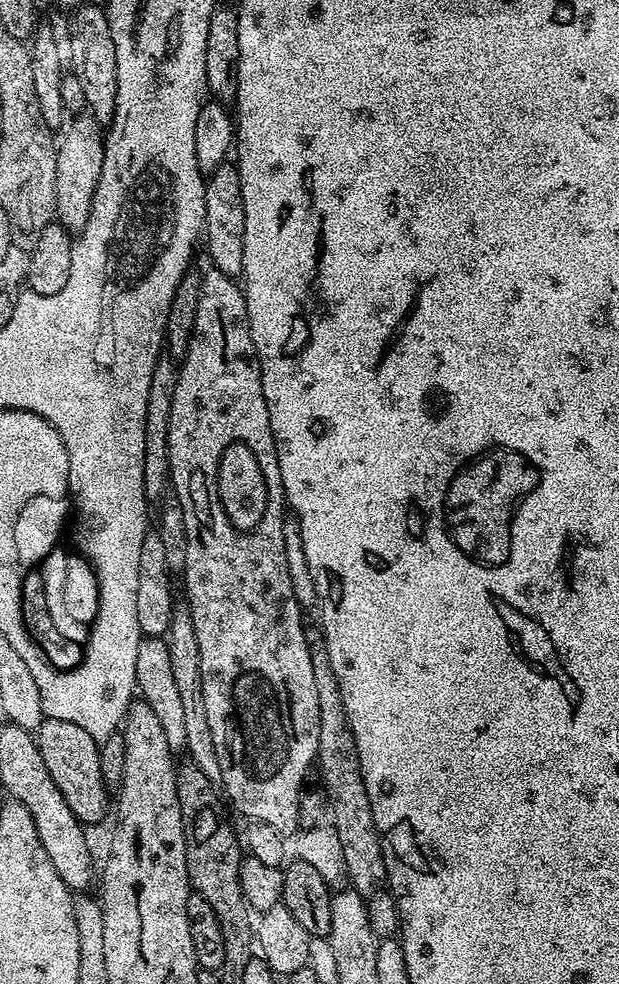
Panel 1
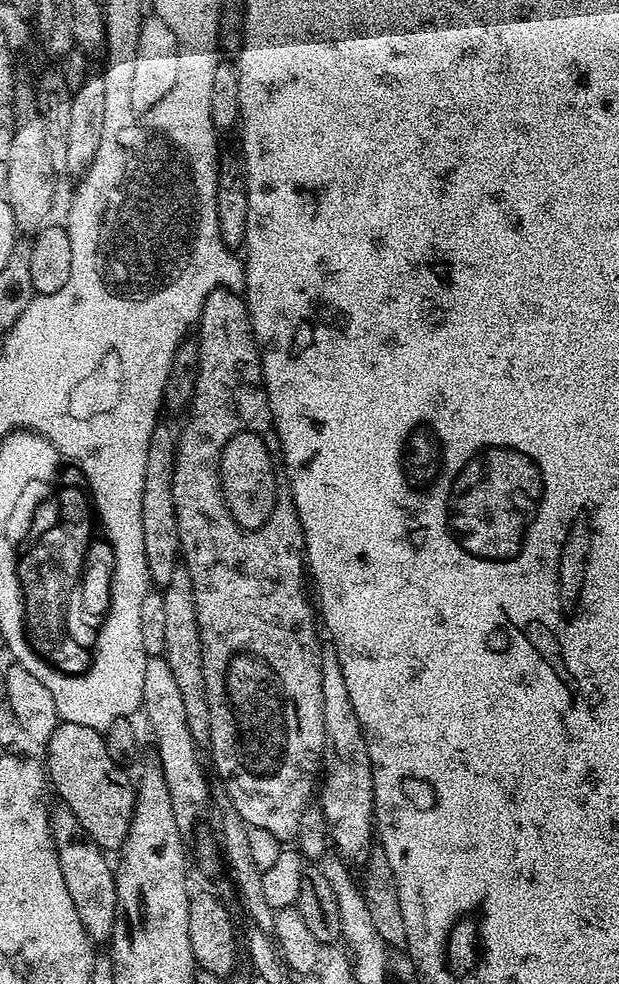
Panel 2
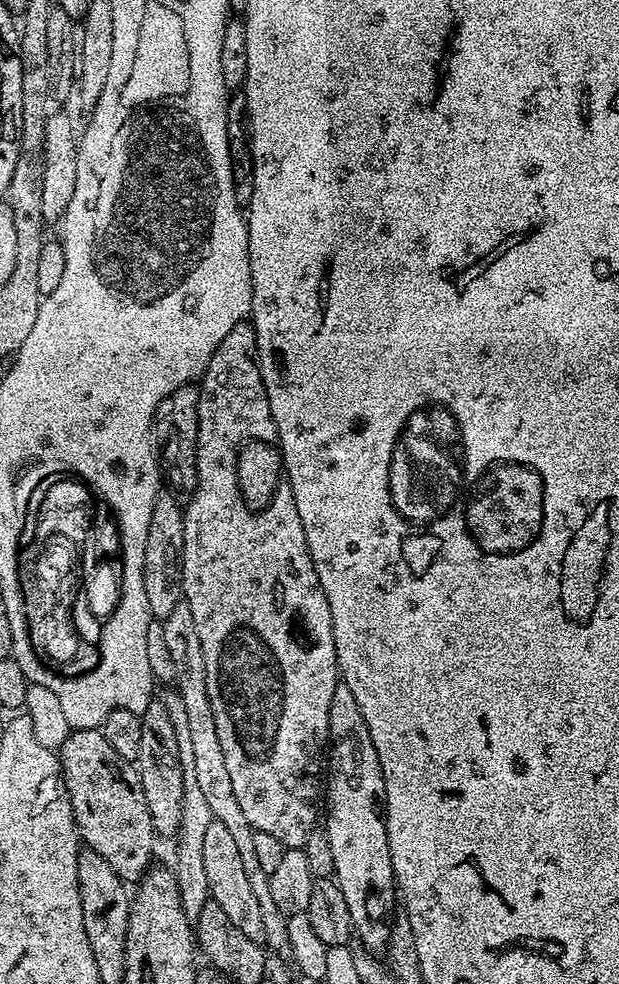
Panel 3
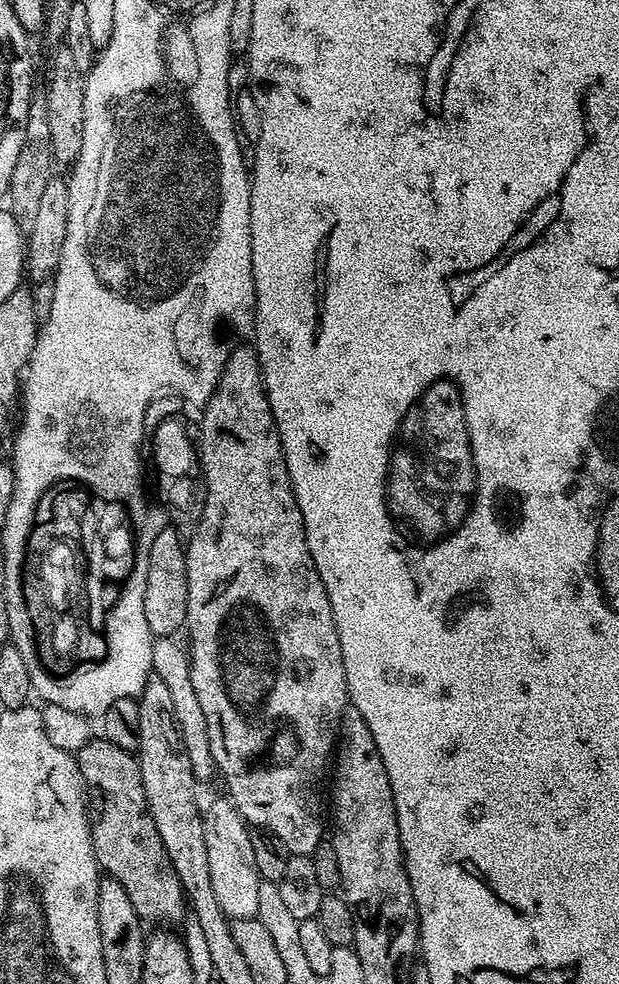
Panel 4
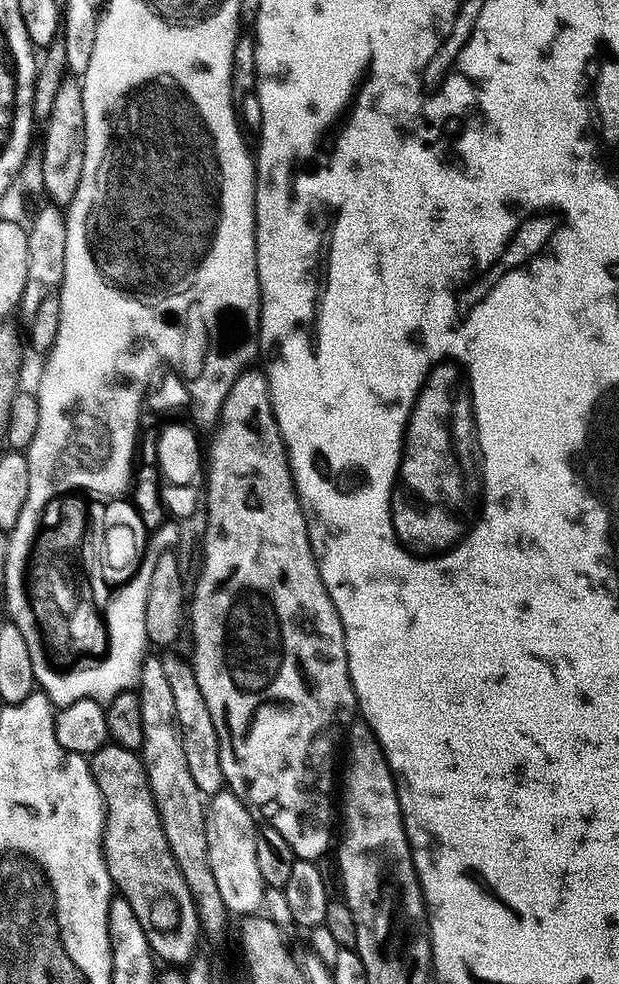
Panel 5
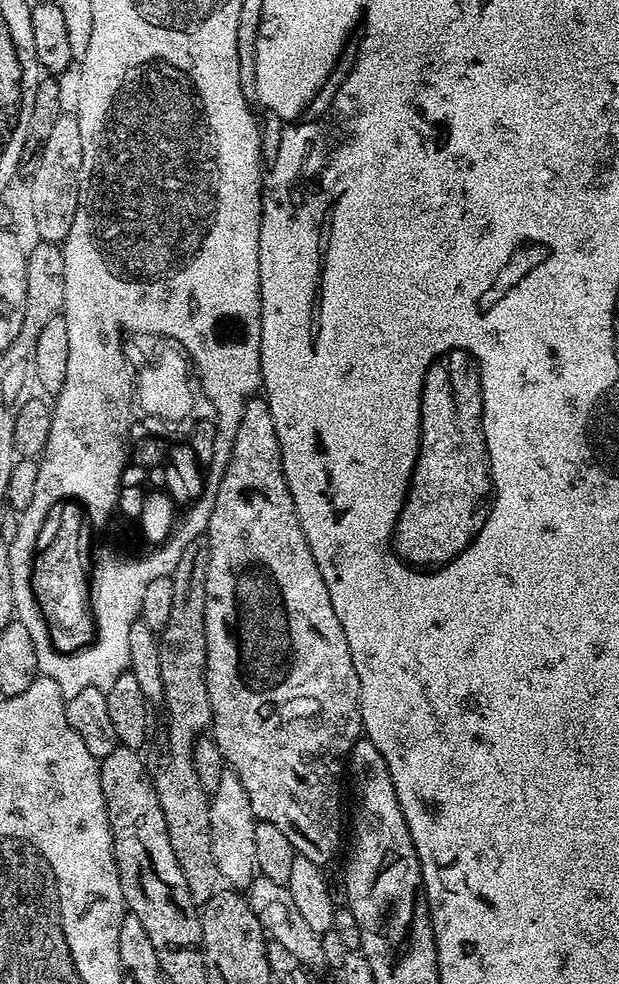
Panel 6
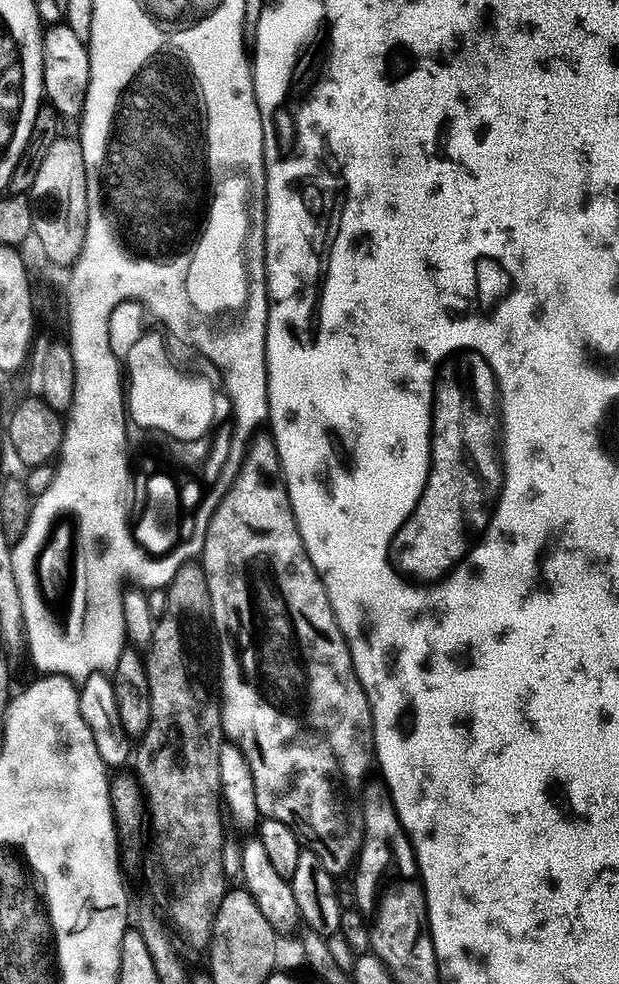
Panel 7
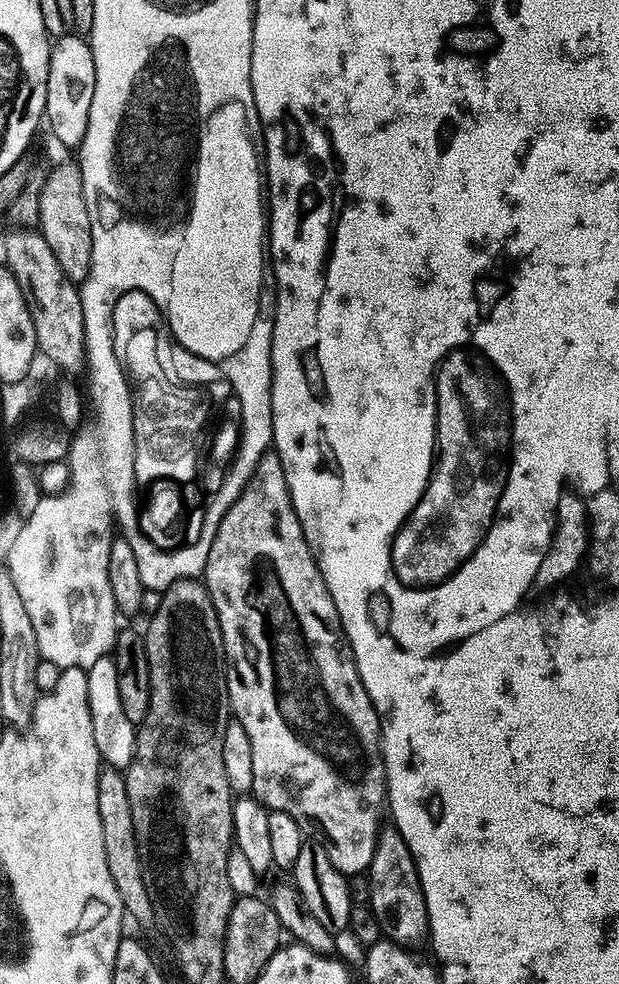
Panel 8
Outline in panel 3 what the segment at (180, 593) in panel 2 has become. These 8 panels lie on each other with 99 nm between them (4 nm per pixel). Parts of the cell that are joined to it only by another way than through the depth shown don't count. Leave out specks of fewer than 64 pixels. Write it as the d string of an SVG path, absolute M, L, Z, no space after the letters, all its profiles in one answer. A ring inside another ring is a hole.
M181 598L173 613L161 623L165 643L174 663L174 688L180 694L182 707L186 709L186 722L190 725L190 742L194 745L194 778L198 778L198 787L206 797L213 820L222 822L222 826L226 826L226 830L234 837L238 854L242 858L242 867L246 870L246 879L254 890L254 898L258 898L258 907L262 913L263 943L284 958L291 957L290 934L286 934L288 917L282 914L282 910L278 910L278 905L270 894L268 875L266 870L262 870L254 851L254 829L250 822L246 822L242 806L238 806L238 798L234 794L234 785L226 767L226 758L222 755L222 745L218 742L218 726L214 726L214 710L210 706L206 690L206 658L202 658L202 642L198 642L194 614L190 614L190 606Z

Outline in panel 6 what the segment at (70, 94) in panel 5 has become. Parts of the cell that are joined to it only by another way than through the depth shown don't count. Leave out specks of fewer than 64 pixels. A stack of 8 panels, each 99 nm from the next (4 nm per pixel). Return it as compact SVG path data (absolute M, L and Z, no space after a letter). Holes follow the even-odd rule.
M65 114L54 122L50 138L46 138L40 159L30 173L34 232L41 241L60 246L70 234L70 226L74 226L74 214L78 210L81 170L82 130L78 130L75 114Z

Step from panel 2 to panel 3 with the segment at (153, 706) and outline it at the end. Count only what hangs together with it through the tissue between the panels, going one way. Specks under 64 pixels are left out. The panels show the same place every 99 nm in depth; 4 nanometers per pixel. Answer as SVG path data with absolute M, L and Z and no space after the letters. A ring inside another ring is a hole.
M169 690L168 693L163 693L162 699L166 706L166 714L170 714L170 722L174 726L174 734L180 751L180 765L184 771L182 822L180 831L174 837L174 843L176 843L174 875L180 895L182 914L186 914L188 923L195 926L198 922L198 914L202 914L202 906L206 906L206 902L210 899L206 882L206 862L202 859L202 841L206 839L206 830L212 824L213 818L210 814L210 806L206 803L206 797L198 787L198 778L194 778L194 745L190 742L190 725L186 722L186 709L182 707L180 694L175 690Z

